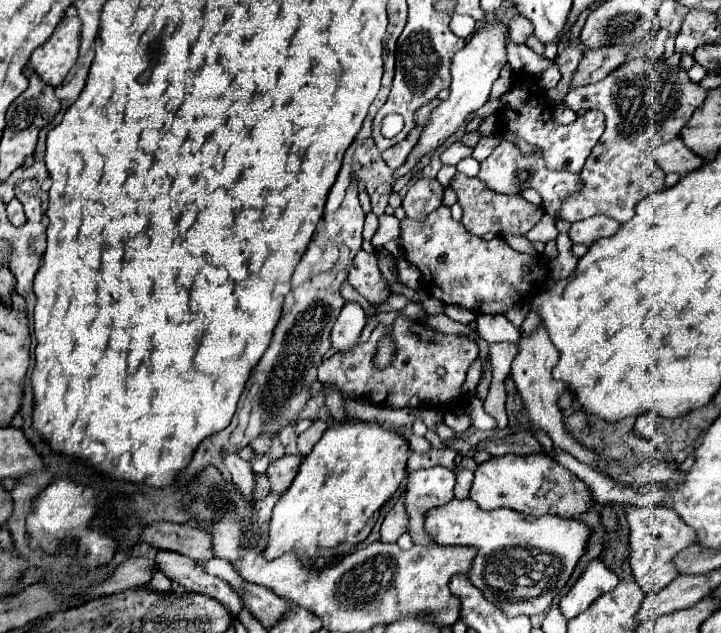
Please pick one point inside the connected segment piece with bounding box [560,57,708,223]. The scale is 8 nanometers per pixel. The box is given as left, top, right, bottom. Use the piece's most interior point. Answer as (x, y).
(645, 105)

